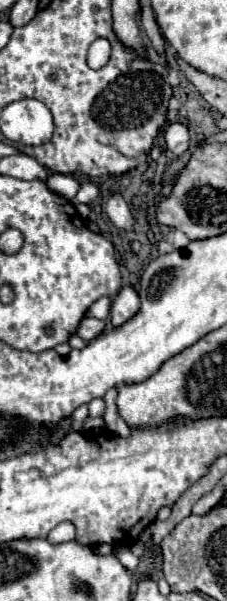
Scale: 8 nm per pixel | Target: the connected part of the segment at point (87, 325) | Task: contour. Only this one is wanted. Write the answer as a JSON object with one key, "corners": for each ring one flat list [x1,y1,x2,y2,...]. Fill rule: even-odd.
{"corners":[[85,317,85,319,79,323,77,335,79,335,83,341,91,341,91,339,95,339,103,329,105,329,105,321,99,321,99,319,93,319,93,317]]}

